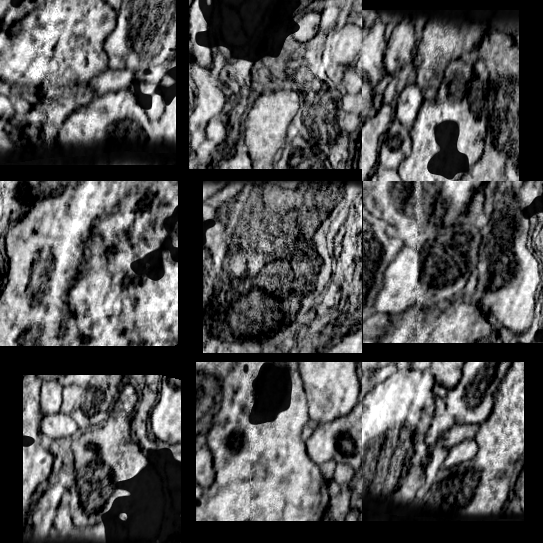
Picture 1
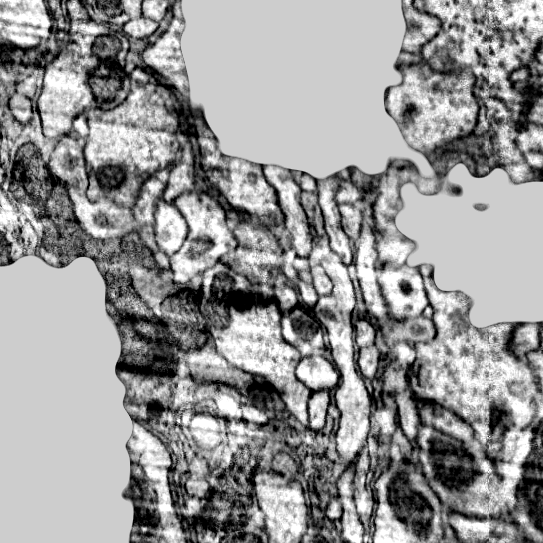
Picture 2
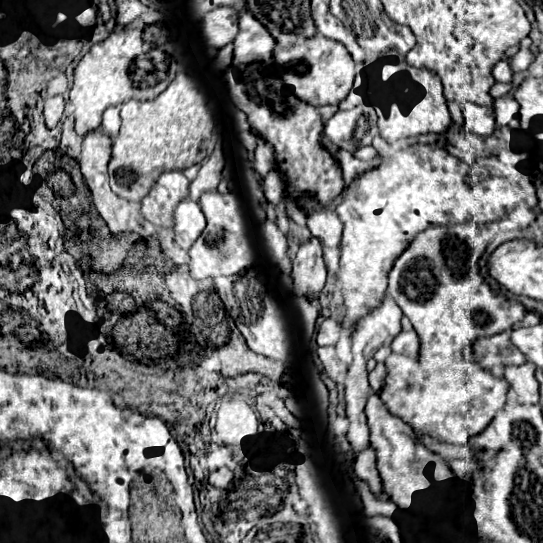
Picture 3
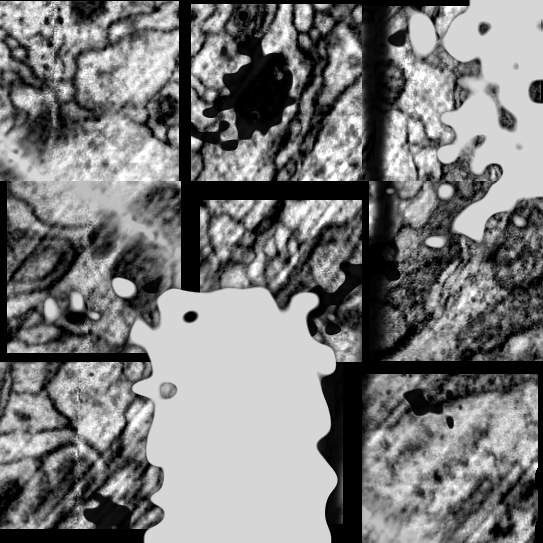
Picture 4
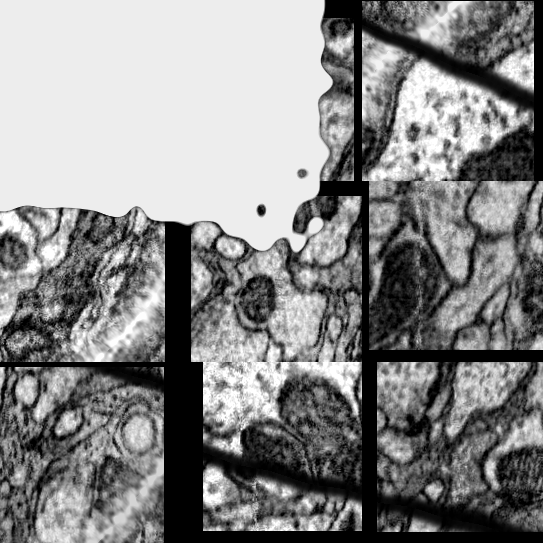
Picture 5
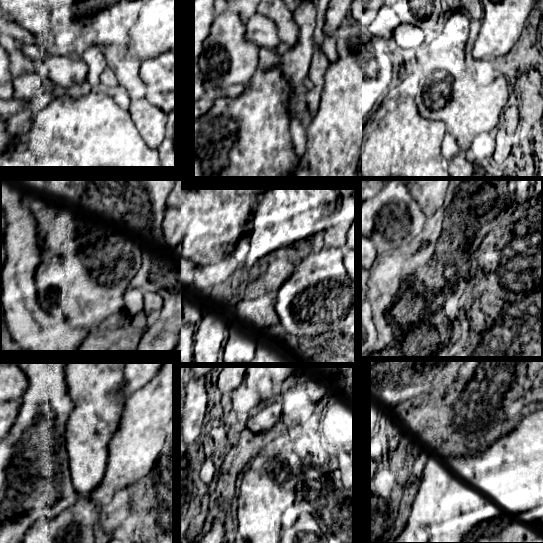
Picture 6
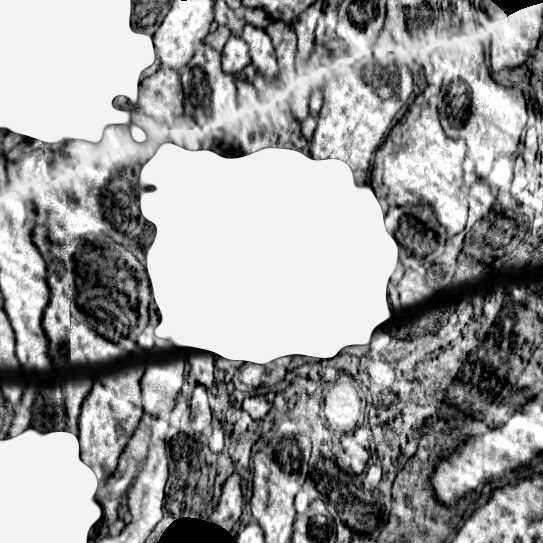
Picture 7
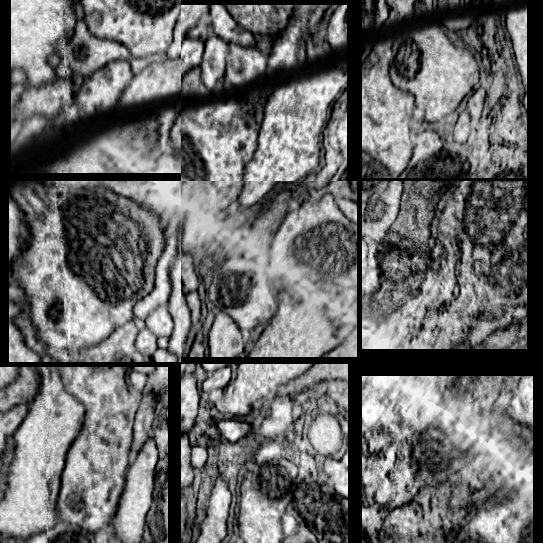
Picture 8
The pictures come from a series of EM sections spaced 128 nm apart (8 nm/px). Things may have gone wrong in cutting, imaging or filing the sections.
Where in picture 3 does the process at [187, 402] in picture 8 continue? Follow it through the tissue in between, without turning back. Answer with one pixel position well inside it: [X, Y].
[308, 268]

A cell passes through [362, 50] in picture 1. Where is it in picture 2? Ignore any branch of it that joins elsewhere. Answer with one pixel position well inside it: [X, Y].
[320, 282]

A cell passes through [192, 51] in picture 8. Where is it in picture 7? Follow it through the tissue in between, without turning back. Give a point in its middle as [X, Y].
[218, 40]

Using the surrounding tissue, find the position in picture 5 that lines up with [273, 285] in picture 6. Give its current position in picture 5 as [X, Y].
[475, 457]

